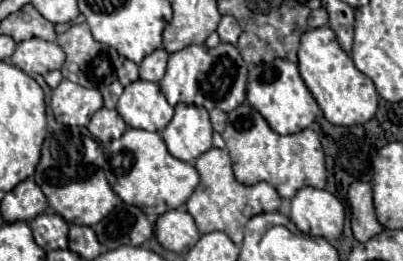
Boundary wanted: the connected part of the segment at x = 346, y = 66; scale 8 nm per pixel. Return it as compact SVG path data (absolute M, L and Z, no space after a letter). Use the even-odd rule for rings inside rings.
M319 27L303 33L299 47L299 73L307 89L319 103L323 115L333 125L363 125L375 115L379 105L379 95L373 87L373 81L361 75L361 71L357 71L349 55L339 47L333 29Z

